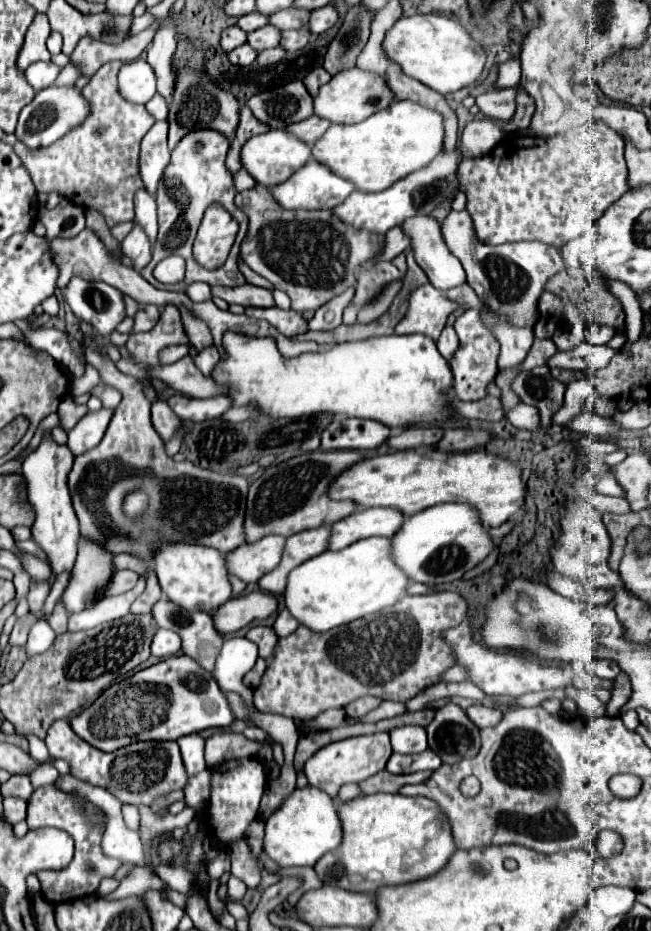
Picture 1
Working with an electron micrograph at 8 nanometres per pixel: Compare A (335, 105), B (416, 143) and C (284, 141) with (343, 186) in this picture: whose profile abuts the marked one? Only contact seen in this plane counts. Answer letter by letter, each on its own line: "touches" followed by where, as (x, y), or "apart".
A: apart
B: touches (334, 172)
C: touches (291, 175)

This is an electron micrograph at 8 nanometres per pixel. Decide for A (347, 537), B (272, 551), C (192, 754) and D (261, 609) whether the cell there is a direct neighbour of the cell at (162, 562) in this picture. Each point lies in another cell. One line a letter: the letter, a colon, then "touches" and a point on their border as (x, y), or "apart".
A: apart
B: touches (225, 565)
C: apart
D: touches (224, 602)

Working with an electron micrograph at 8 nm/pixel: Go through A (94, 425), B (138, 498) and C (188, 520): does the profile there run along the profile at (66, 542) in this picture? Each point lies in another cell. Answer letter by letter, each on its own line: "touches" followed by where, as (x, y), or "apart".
A: touches (70, 449)
B: apart
C: touches (70, 497)

